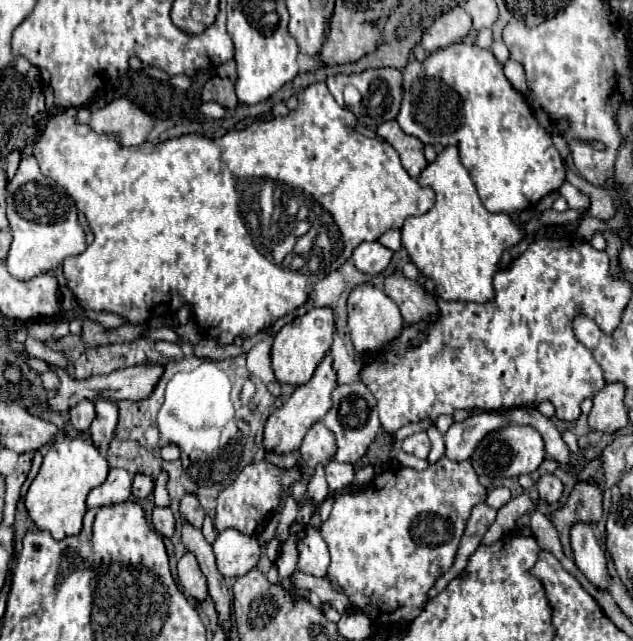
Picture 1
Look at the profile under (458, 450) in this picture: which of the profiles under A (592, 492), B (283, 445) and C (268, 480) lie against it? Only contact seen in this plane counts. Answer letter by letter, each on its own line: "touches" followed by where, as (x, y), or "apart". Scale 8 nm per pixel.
A: apart
B: apart
C: apart

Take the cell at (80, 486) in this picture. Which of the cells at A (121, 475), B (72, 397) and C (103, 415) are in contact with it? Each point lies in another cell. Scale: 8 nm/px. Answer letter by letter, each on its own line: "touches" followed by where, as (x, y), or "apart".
A: touches (95, 486)
B: apart
C: touches (95, 445)

